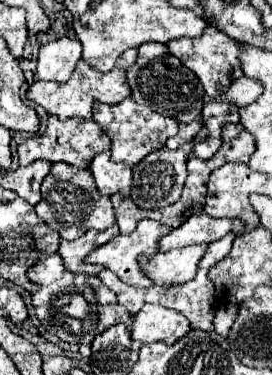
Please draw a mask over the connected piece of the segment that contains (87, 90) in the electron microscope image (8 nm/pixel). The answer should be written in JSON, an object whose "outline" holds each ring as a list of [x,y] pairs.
{"outline":[[[127,49],[115,63],[115,67],[109,73],[99,73],[93,67],[87,67],[87,63],[79,61],[71,79],[67,83],[55,83],[55,81],[35,81],[29,91],[27,91],[27,99],[35,101],[37,105],[41,105],[49,115],[57,115],[59,119],[71,119],[71,117],[79,117],[79,119],[91,119],[91,105],[93,99],[107,103],[107,105],[115,105],[119,101],[123,101],[125,97],[131,95],[131,89],[127,87],[127,69],[135,63],[137,59],[137,49]]]}

